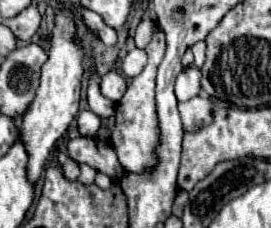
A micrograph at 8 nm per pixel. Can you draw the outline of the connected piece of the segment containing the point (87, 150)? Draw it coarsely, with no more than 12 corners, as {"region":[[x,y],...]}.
{"region":[[74,138],[66,146],[78,164],[120,180],[124,170],[110,144]]}

